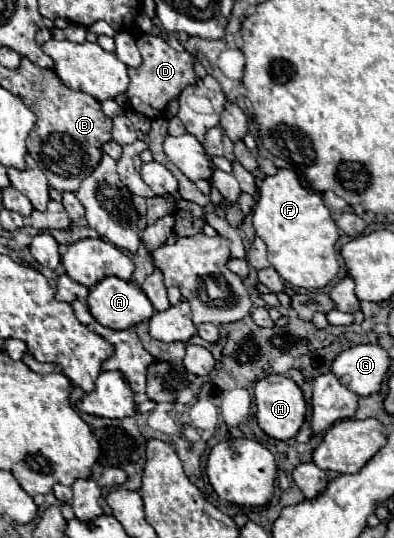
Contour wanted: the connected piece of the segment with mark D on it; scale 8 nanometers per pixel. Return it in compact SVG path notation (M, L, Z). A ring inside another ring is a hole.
M140 35L138 49L142 53L142 65L138 69L128 69L130 83L126 89L126 97L134 111L142 113L148 119L156 119L160 117L170 99L176 99L186 85L196 81L192 55L188 51L178 53L162 37L152 37L152 35Z

